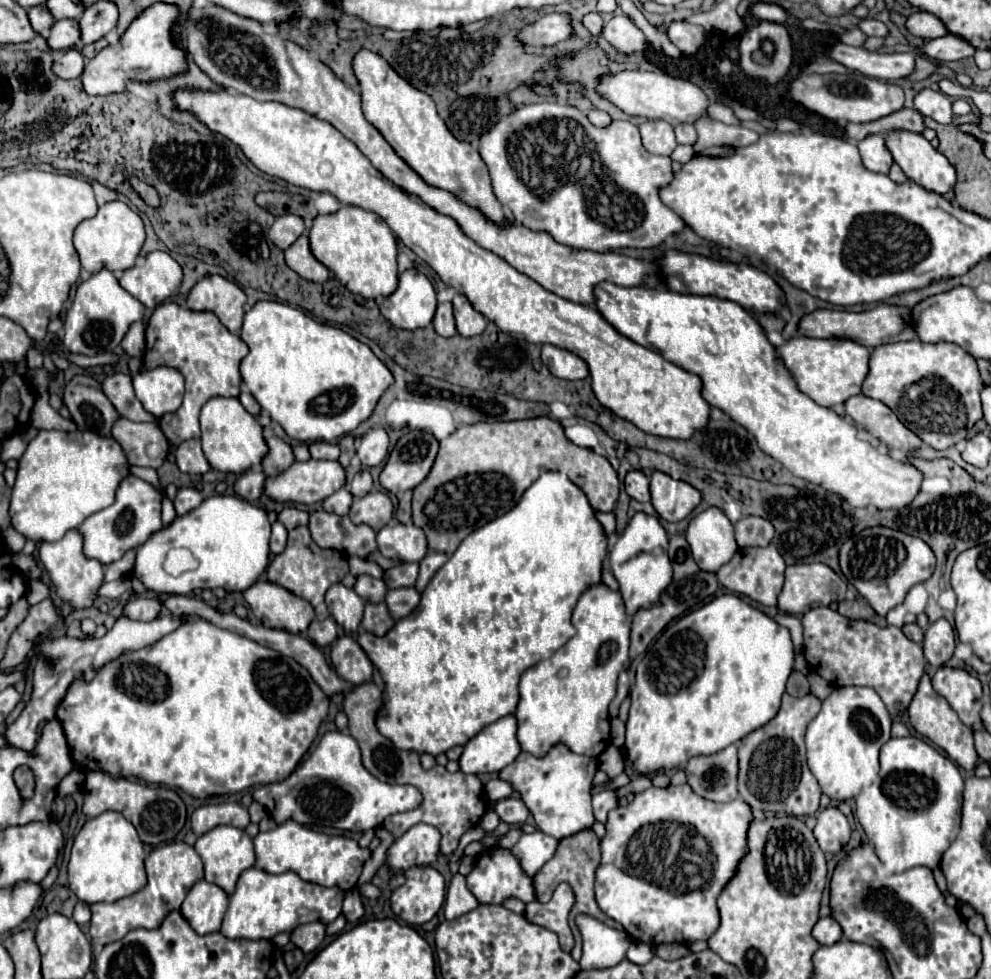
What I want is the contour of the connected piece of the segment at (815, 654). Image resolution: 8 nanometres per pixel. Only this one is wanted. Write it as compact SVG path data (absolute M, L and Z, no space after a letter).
M818 607L802 617L804 625L804 657L814 673L834 687L860 685L872 687L884 701L892 717L902 715L924 673L926 659L922 647L912 643L898 627L878 627L868 621L852 621L830 607Z

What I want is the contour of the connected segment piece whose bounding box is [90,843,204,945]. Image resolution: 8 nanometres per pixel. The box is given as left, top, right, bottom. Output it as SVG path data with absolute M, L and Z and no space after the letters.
M170 843L150 852L145 860L147 884L142 891L120 899L116 903L92 903L92 919L90 919L90 939L94 945L108 945L112 941L122 939L128 931L144 927L156 929L170 911L180 909L190 885L204 877L202 859L194 851L194 847L186 843Z

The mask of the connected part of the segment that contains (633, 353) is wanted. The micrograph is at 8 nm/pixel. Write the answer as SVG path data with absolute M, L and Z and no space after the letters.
M180 89L174 99L180 109L192 111L208 129L234 141L260 171L302 189L328 191L346 205L358 205L378 213L408 249L424 259L446 285L466 295L472 307L494 321L504 333L538 345L552 343L582 357L590 367L590 377L594 375L596 399L618 417L650 435L670 439L690 439L708 425L710 405L702 397L702 381L698 375L684 371L666 361L660 353L620 335L598 309L544 289L502 257L480 247L462 231L456 219L436 213L420 197L388 181L372 167L360 149L330 123L276 101L260 103L248 95L232 95L226 89Z

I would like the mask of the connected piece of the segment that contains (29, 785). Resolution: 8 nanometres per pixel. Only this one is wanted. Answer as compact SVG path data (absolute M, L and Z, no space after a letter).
M24 767L24 777L16 777L16 783L18 783L18 781L22 781L20 793L22 793L24 797L32 797L32 795L34 795L34 775L32 775L32 771L30 771L28 767Z

